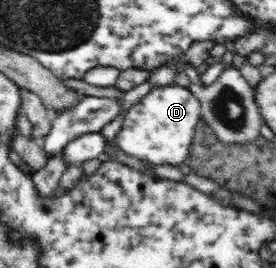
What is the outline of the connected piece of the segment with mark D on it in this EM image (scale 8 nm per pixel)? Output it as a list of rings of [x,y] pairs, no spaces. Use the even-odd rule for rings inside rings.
[[[176,83],[153,87],[127,111],[122,128],[116,136],[117,145],[128,155],[140,160],[148,160],[156,165],[180,167],[189,156],[195,127],[200,118],[200,100],[188,88]]]

